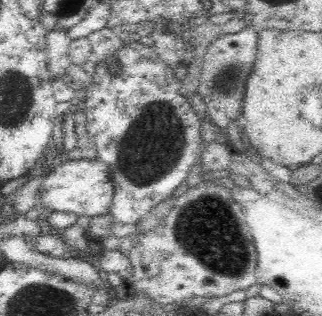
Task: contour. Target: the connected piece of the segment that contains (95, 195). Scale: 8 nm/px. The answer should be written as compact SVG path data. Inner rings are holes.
M61 158L42 178L39 198L48 211L67 212L78 216L104 216L112 206L114 183L106 163L96 160Z

